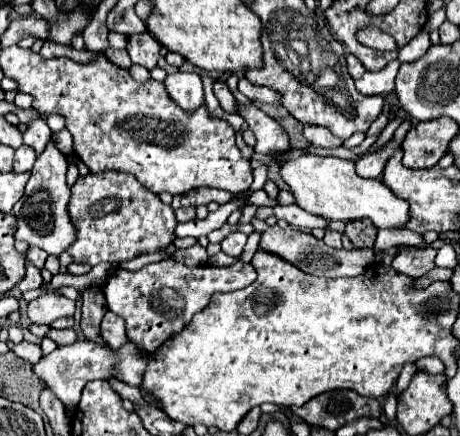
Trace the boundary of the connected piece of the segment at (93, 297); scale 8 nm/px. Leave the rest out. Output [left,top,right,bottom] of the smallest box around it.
[81,287,107,345]

